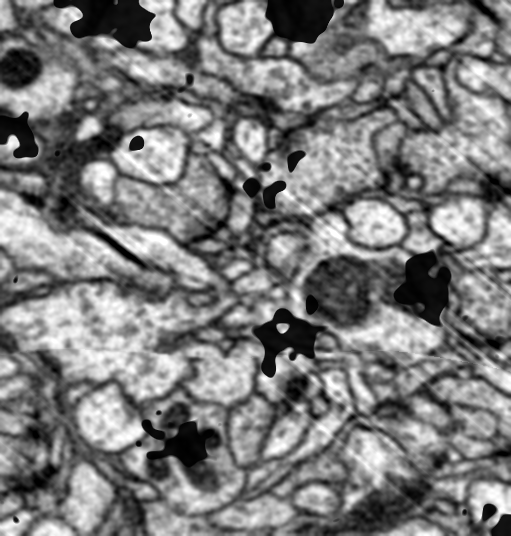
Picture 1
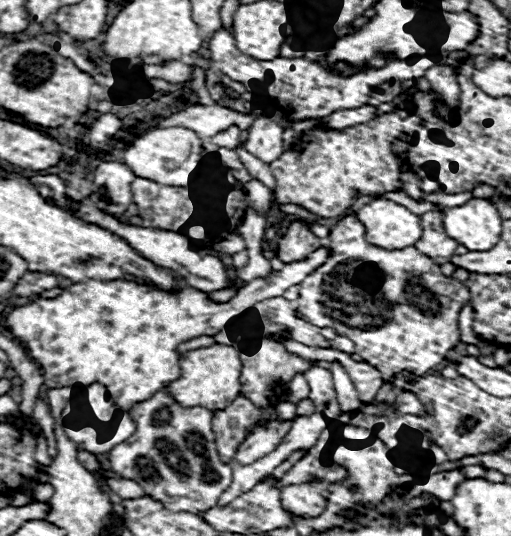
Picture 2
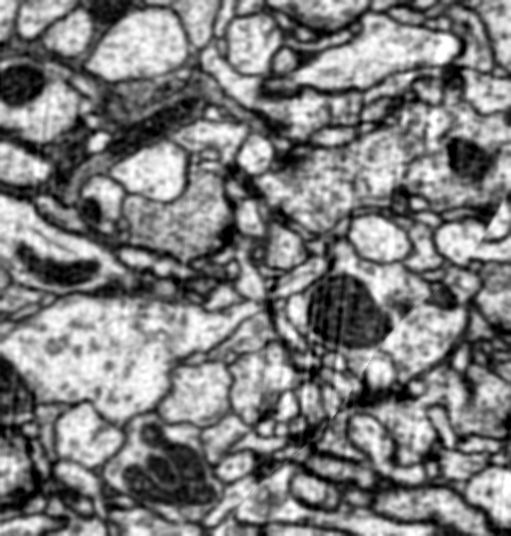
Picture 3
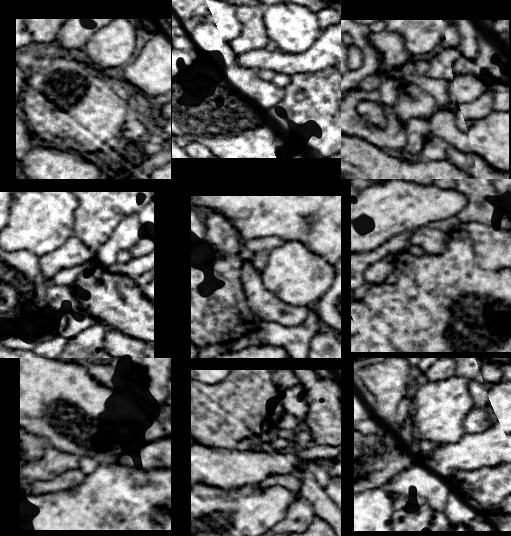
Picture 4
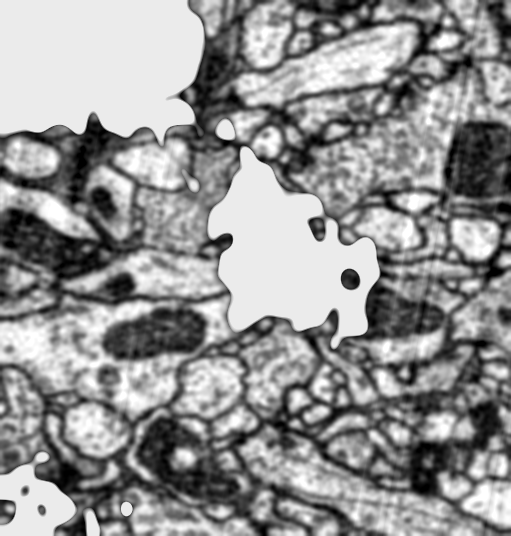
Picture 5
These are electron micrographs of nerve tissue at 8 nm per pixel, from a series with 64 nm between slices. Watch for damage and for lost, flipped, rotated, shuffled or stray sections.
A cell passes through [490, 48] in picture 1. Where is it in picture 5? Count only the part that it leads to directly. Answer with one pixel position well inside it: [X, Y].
[484, 40]

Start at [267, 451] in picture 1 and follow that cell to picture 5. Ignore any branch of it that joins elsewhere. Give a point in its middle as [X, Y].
[226, 460]

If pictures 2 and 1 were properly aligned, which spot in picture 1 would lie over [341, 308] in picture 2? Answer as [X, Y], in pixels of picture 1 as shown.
[326, 307]

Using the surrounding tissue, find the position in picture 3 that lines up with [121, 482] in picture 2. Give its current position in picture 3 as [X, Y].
[110, 496]

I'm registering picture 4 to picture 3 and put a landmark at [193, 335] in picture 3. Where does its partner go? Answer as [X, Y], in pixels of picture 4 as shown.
[240, 515]

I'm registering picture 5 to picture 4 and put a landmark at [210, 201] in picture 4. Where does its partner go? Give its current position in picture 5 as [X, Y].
[8, 355]

